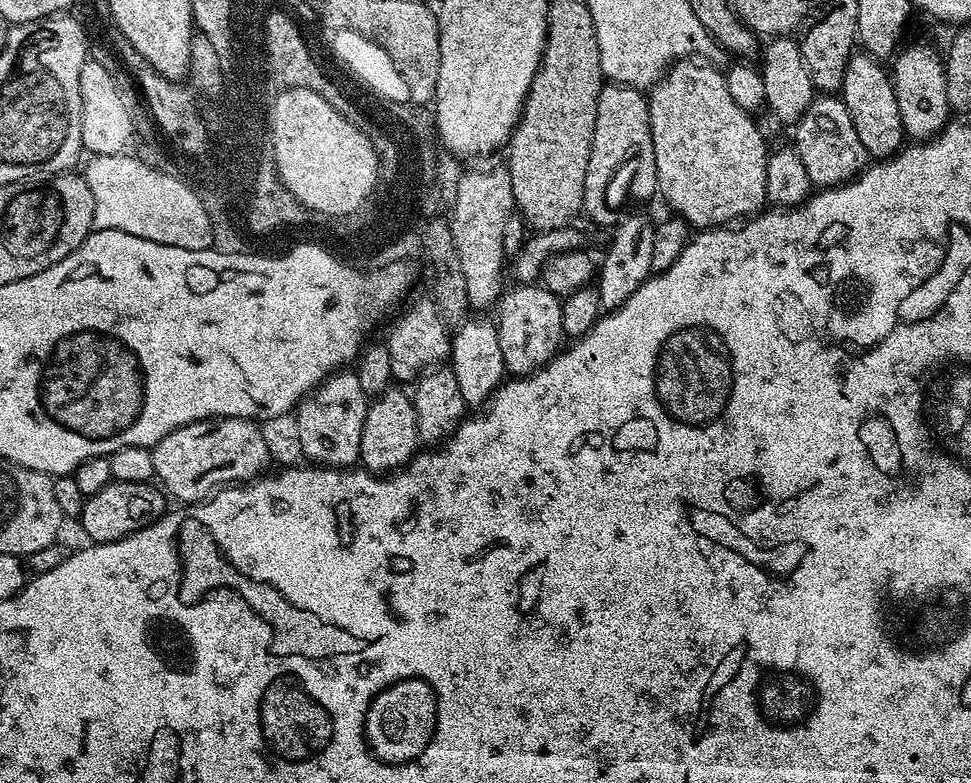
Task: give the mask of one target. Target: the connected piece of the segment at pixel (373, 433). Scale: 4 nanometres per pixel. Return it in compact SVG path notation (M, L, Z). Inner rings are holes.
M389 386L382 395L375 397L368 405L366 422L362 426L362 446L360 447L359 463L367 471L373 474L391 474L411 462L413 456L417 455L422 441L418 434L418 414L414 414L411 395L407 391L403 392L403 387Z

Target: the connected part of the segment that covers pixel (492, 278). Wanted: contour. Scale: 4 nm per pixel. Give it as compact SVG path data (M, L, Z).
M507 167L472 168L461 174L460 181L459 178L455 181L451 218L453 244L462 264L473 309L491 309L502 295L500 270L506 266L503 239L506 220L513 214L515 207Z

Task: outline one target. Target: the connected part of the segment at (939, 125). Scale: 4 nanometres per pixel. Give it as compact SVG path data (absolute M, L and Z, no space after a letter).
M907 44L895 53L891 61L893 64L890 64L890 75L894 94L898 98L898 111L902 114L905 137L923 142L939 136L950 122L944 58L928 44Z

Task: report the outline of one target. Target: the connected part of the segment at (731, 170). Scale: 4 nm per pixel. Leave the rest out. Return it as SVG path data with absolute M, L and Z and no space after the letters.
M696 58L677 60L647 97L658 192L661 197L664 195L671 211L696 230L728 226L741 218L757 215L768 198L766 162L770 148L759 134L755 119L744 112L742 106L734 102L730 90L726 90L724 72Z

